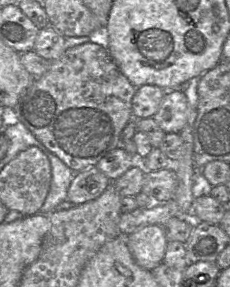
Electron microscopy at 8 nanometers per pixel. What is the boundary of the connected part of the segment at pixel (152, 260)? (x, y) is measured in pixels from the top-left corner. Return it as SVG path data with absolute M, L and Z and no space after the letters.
M147 225L123 237L133 259L141 268L152 271L162 263L168 240L160 225Z

